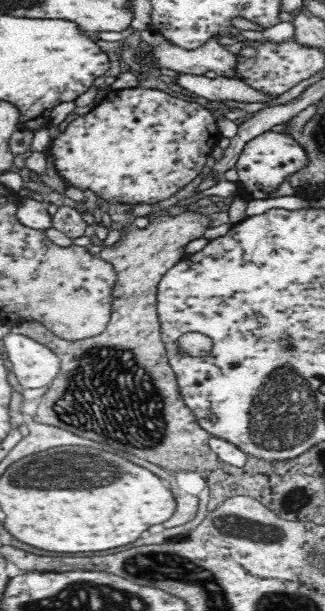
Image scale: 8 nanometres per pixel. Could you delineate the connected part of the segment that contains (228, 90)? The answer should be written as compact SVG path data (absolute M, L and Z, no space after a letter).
M178 73L174 75L173 81L183 89L210 101L232 99L232 101L244 101L244 103L260 103L271 98L236 78L222 76L208 78L204 75Z

